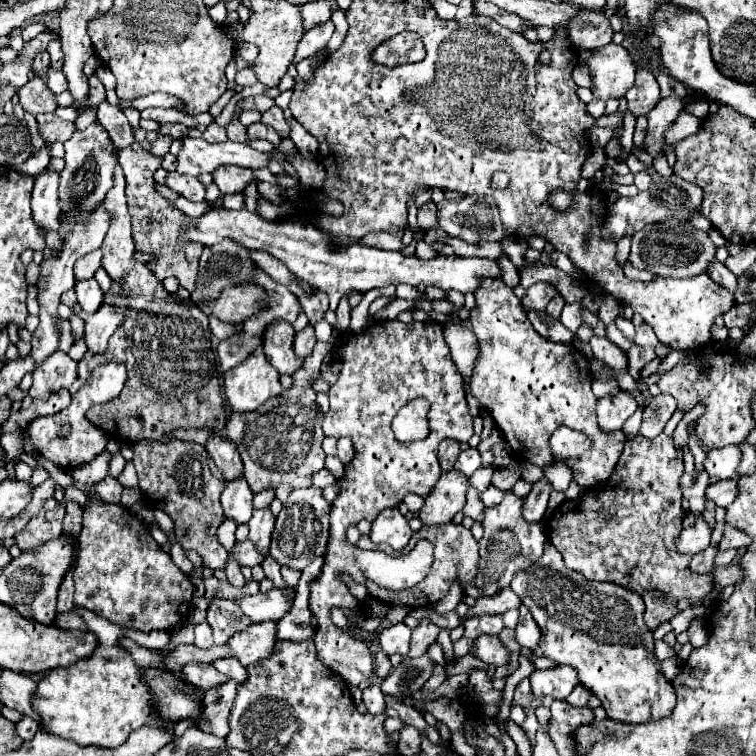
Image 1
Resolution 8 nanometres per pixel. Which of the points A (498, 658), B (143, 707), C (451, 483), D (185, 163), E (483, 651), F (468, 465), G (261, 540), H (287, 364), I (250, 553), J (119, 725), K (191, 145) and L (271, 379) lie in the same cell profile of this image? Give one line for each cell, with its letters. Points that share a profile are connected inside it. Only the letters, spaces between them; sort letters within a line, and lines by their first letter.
A E
B J
C
D K
F
G
H
I
L

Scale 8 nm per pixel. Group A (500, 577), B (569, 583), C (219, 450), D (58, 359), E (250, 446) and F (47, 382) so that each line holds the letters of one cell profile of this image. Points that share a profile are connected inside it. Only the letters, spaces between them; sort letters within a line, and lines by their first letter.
A
B
C
D F
E

